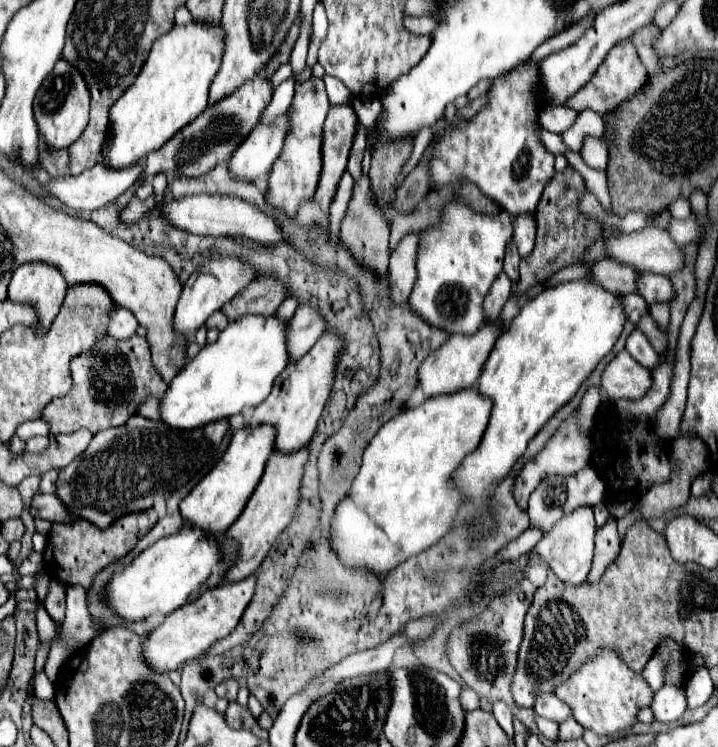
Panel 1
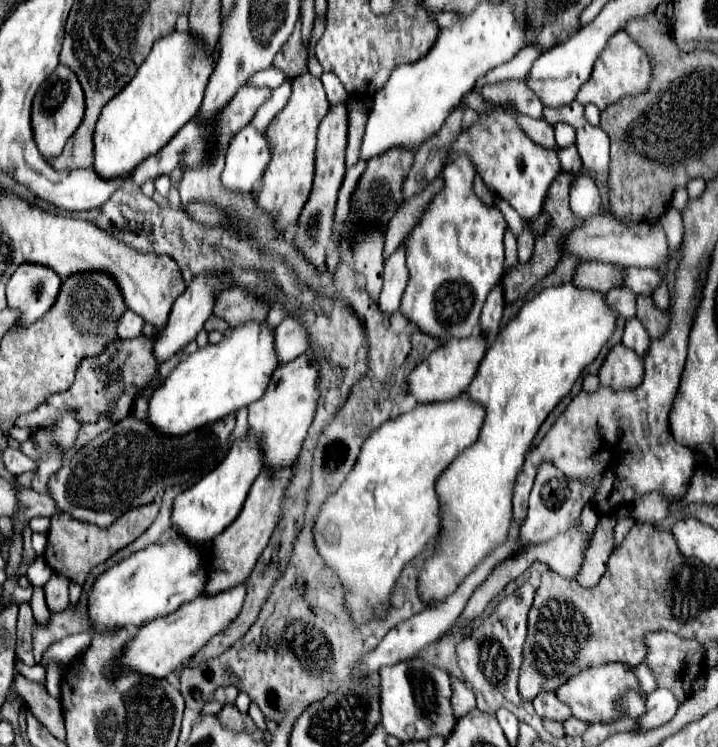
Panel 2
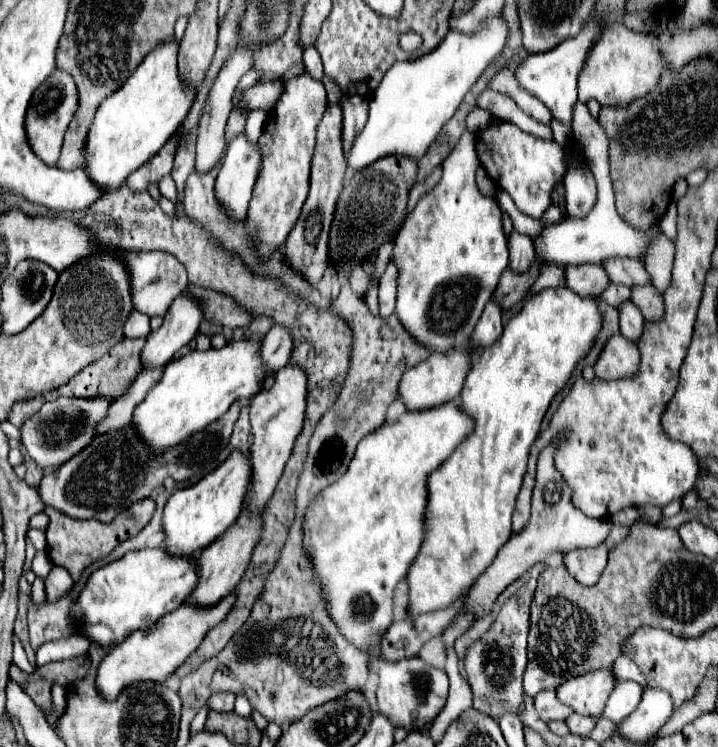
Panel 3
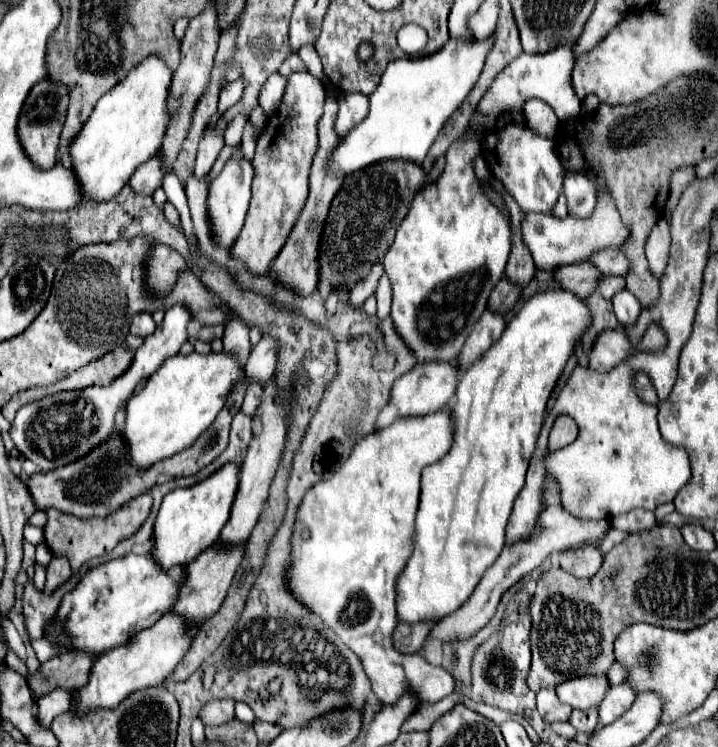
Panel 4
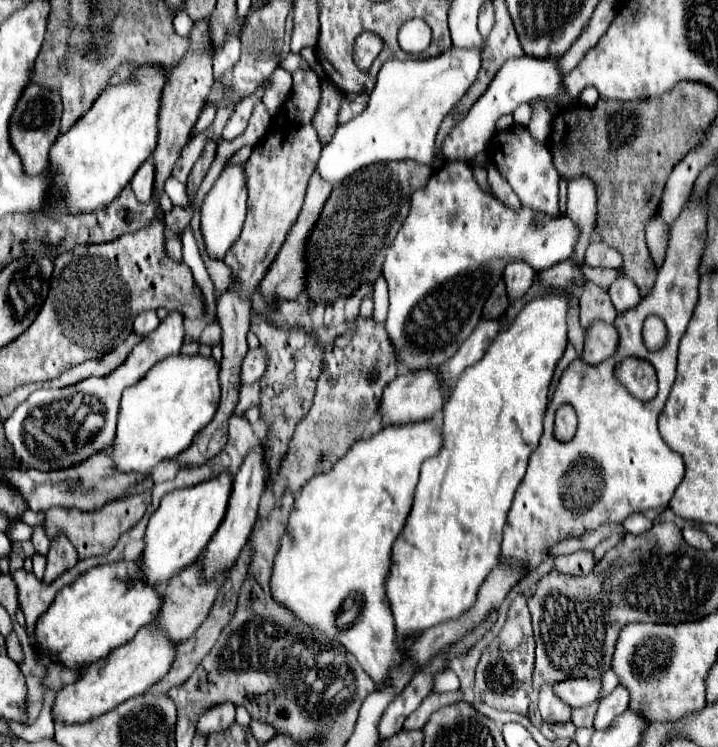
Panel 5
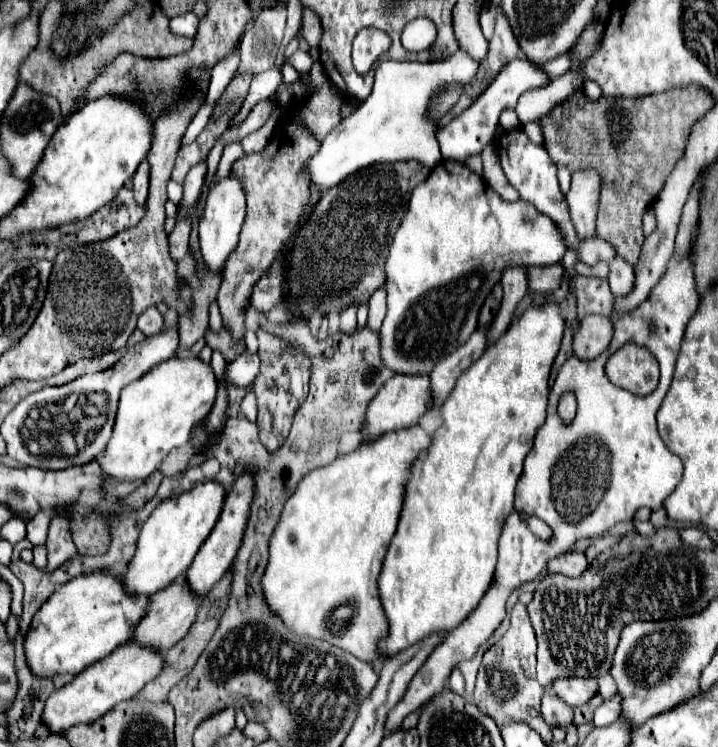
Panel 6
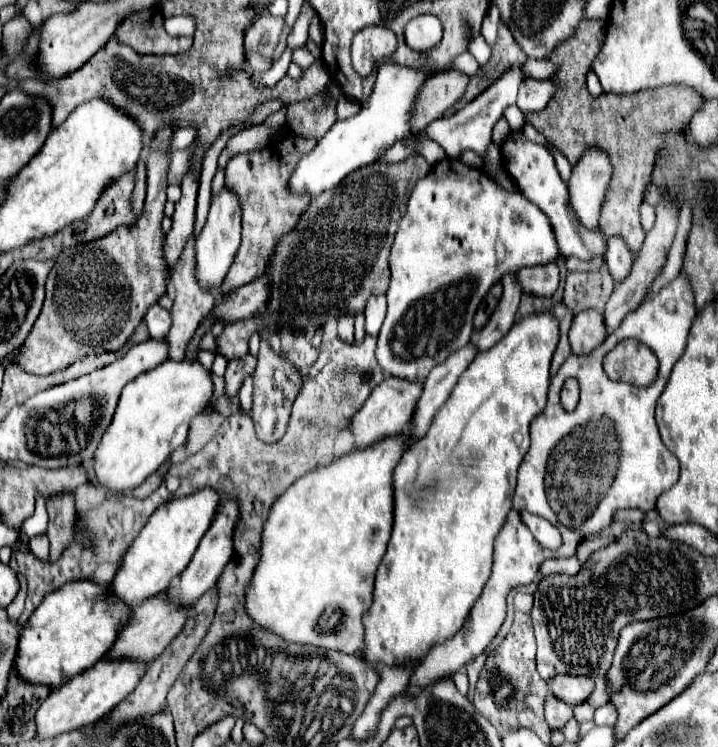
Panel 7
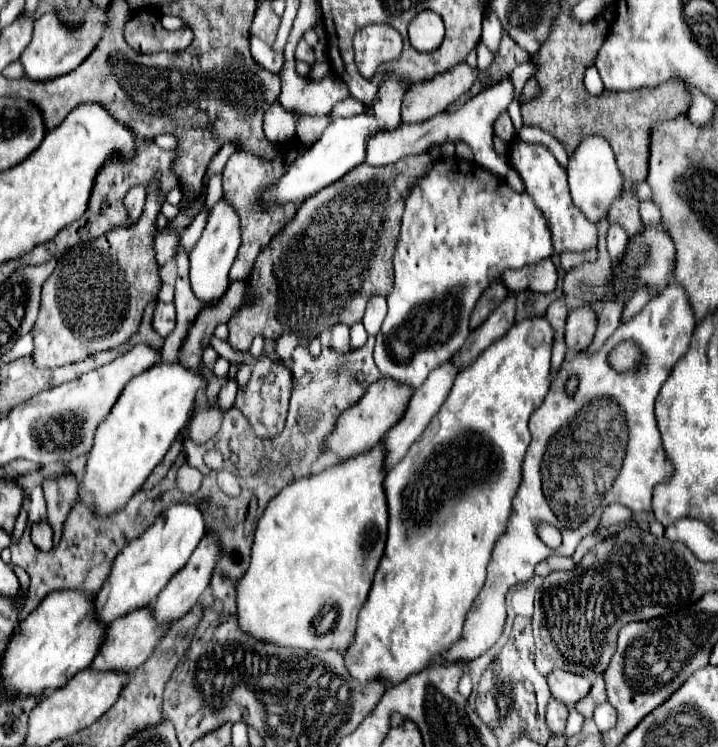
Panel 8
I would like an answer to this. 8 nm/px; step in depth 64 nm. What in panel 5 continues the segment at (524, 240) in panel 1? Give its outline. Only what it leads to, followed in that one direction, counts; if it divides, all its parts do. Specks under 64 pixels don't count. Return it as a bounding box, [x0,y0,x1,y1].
[504,260,536,302]

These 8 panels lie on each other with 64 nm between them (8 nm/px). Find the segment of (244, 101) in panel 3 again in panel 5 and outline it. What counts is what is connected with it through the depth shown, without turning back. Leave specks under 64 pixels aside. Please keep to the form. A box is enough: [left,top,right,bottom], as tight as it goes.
[262,68,292,116]

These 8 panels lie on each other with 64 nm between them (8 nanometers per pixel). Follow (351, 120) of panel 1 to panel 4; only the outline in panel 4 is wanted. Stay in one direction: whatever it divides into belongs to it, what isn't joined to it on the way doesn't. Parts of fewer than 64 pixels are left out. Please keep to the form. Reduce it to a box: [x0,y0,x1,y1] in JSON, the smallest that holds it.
[272,96,344,296]

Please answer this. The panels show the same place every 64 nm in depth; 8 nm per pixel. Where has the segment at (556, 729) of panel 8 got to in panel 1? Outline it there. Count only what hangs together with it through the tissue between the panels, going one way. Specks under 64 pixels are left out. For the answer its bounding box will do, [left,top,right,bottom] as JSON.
[534,694,572,722]

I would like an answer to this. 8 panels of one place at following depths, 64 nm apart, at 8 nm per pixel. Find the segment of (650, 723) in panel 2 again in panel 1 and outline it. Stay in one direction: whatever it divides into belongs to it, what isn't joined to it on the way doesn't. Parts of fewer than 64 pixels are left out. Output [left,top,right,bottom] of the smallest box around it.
[652,684,687,722]

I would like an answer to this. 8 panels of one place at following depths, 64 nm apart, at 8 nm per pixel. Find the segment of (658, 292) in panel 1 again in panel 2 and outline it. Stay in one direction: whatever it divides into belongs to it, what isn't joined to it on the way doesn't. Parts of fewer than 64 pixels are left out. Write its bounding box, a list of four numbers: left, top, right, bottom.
[624,268,662,296]

